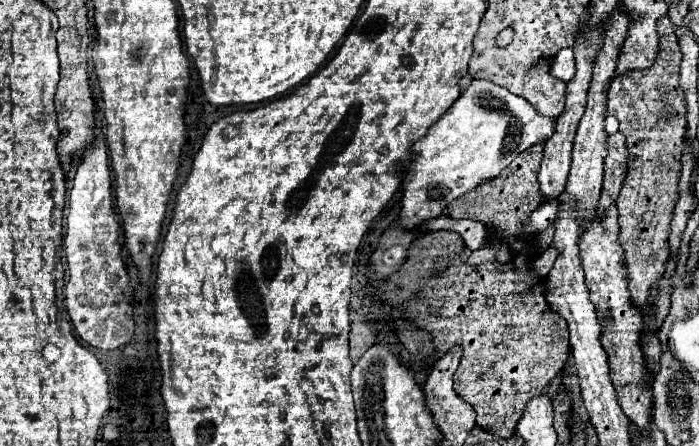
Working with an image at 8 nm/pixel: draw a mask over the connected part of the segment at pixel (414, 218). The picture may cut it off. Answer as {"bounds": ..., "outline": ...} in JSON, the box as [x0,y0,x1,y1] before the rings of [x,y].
{"bounds":[400,80,556,228],"outline":[[[472,80],[468,90],[450,106],[450,110],[428,130],[428,134],[422,140],[418,140],[418,144],[414,144],[412,150],[416,152],[416,158],[402,180],[404,198],[402,198],[400,222],[406,228],[414,228],[424,220],[442,214],[448,202],[474,190],[484,180],[498,176],[520,152],[528,150],[534,144],[546,142],[554,134],[554,126],[556,126],[554,118],[540,116],[524,98],[514,96],[512,92],[508,92],[502,86],[496,86],[494,82]]]}

